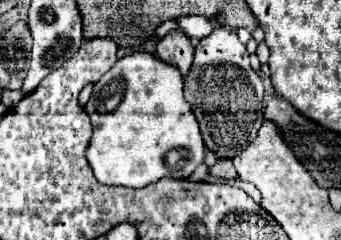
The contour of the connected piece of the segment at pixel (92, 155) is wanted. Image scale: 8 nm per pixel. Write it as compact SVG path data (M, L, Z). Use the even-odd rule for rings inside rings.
M133 52L117 60L117 64L95 84L91 100L85 110L93 122L93 136L87 150L87 160L93 168L95 178L109 186L143 188L157 182L159 178L187 178L205 160L207 146L201 138L197 118L193 116L191 104L183 96L183 76L179 68L159 60L149 52Z

